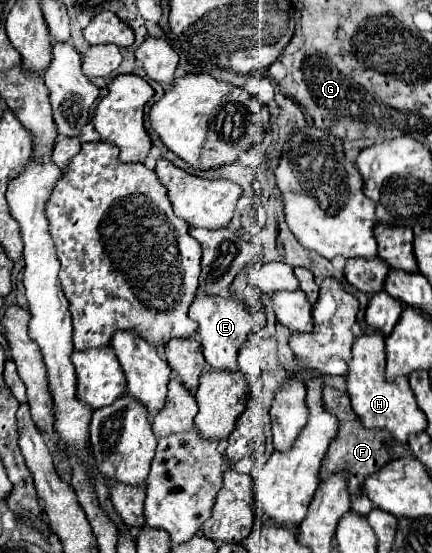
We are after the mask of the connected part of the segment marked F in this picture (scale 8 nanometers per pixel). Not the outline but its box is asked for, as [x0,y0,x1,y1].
[319,386,391,516]

